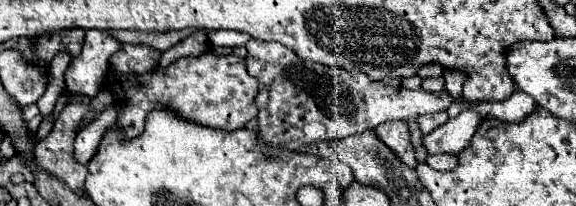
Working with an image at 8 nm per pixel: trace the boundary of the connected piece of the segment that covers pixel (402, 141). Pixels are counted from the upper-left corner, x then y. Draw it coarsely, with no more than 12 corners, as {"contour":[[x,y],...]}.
{"contour":[[382,123],[376,137],[408,167],[418,161],[406,123]]}

